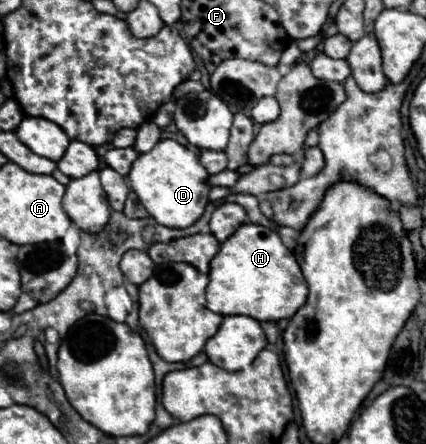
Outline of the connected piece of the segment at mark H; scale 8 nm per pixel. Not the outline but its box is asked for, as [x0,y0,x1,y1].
[206,226,308,322]

